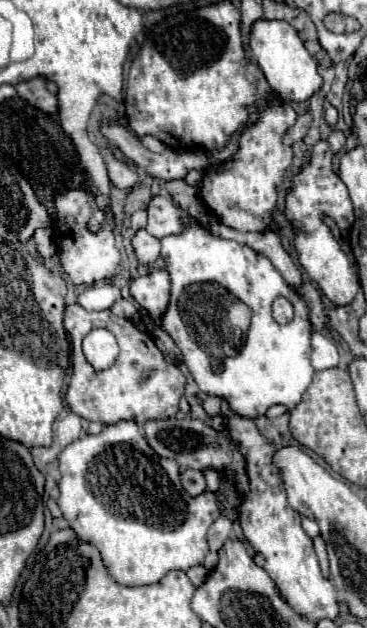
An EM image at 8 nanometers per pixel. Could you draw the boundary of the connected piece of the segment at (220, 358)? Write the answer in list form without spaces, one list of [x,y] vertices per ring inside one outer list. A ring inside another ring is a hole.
[[[183,216],[181,222],[181,234],[171,234],[161,240],[161,256],[171,274],[171,300],[161,316],[159,328],[179,346],[183,362],[197,386],[205,394],[225,398],[235,414],[255,418],[275,404],[293,410],[301,402],[315,372],[309,364],[311,324],[303,298],[287,286],[267,256],[247,244],[213,236],[199,222],[191,220],[191,216]],[[201,282],[213,282],[213,286],[229,290],[251,308],[251,326],[243,344],[193,344],[193,286],[201,286]],[[277,296],[285,296],[295,308],[295,318],[283,326],[271,314],[271,304]]]

